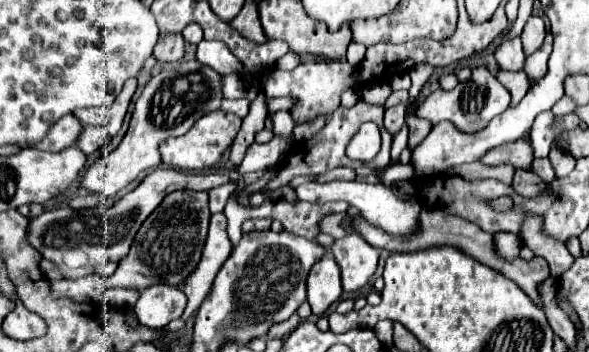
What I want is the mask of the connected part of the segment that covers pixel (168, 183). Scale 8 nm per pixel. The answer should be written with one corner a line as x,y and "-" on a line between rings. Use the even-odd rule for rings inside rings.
155,168
151,170
143,182
121,196
109,208
89,208
89,210
73,210
73,208
55,208
43,212
39,218
31,220
31,232
27,234
29,244
41,252
45,260
51,260
63,278
75,280
87,274
93,274
99,264
119,262
129,254
133,244
133,236
145,222
145,218
161,204
161,200
173,190
211,190
215,186
231,182
221,174
185,174
175,168

